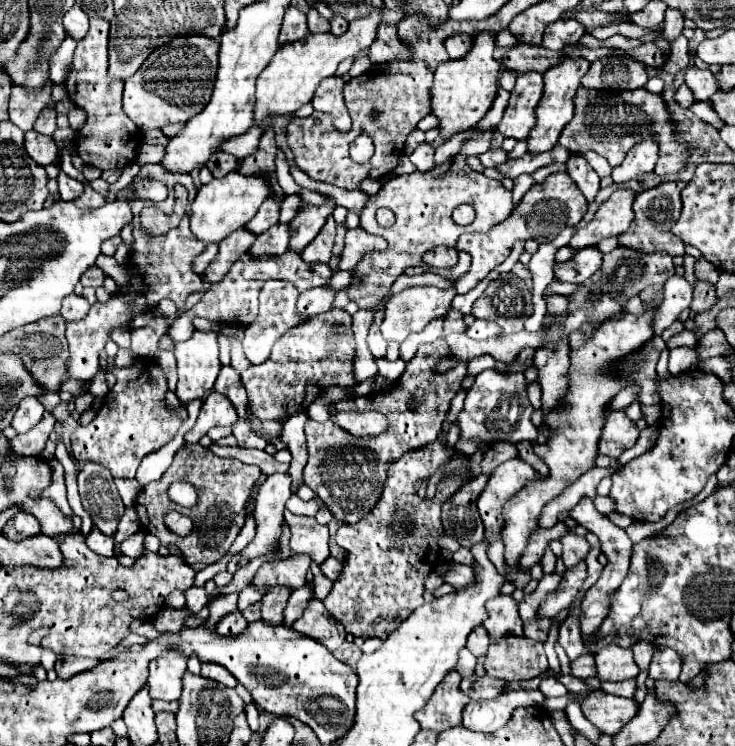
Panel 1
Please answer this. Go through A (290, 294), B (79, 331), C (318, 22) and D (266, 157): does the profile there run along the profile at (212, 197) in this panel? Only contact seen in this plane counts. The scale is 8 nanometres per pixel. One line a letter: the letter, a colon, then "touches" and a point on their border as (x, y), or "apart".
A: apart
B: touches (192, 231)
C: apart
D: touches (258, 175)

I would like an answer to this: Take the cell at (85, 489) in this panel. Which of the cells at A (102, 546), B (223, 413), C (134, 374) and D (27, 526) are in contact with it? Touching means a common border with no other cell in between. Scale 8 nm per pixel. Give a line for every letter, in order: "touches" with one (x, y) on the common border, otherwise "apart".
A: touches (103, 531)
B: apart
C: touches (109, 471)
D: apart

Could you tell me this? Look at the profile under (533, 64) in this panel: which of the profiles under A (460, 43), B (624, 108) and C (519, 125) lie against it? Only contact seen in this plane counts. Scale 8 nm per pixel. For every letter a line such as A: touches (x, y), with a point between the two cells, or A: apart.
A: apart
B: apart
C: touches (531, 71)

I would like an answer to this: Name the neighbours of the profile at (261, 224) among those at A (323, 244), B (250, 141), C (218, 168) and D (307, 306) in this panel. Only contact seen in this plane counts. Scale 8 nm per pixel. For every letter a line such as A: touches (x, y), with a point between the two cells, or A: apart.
A: apart
B: apart
C: apart
D: apart

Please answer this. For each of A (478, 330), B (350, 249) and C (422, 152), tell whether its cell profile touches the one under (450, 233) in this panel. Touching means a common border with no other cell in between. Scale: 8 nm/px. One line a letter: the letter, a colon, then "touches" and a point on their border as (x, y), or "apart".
A: apart
B: touches (371, 250)
C: touches (425, 171)

